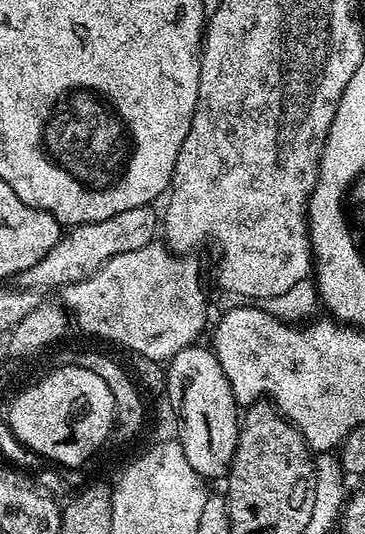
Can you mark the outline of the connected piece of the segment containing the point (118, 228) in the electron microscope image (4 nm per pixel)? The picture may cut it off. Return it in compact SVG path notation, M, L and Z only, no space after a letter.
M154 206L125 209L125 213L113 213L113 217L105 217L105 221L96 223L76 223L68 233L60 234L57 245L37 261L29 269L25 269L17 277L17 283L23 289L40 289L39 287L56 287L62 289L77 281L85 281L105 261L117 257L121 253L133 253L133 249L141 249L149 245L157 235L157 211Z

